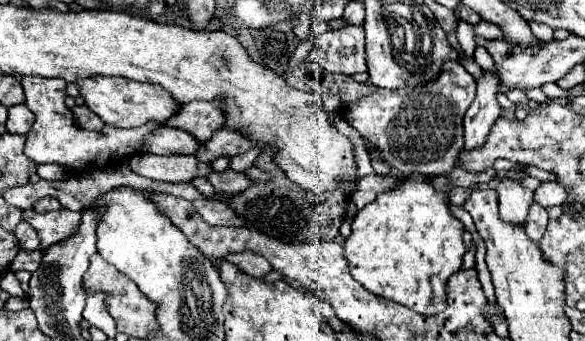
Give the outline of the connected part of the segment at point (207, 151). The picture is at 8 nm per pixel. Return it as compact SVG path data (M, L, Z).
M223 127L223 129L215 131L215 135L197 149L195 157L199 161L203 161L203 163L211 163L217 157L235 157L235 155L241 155L241 153L249 151L251 147L253 147L253 143L247 137L239 135L237 131L231 131L231 129Z

